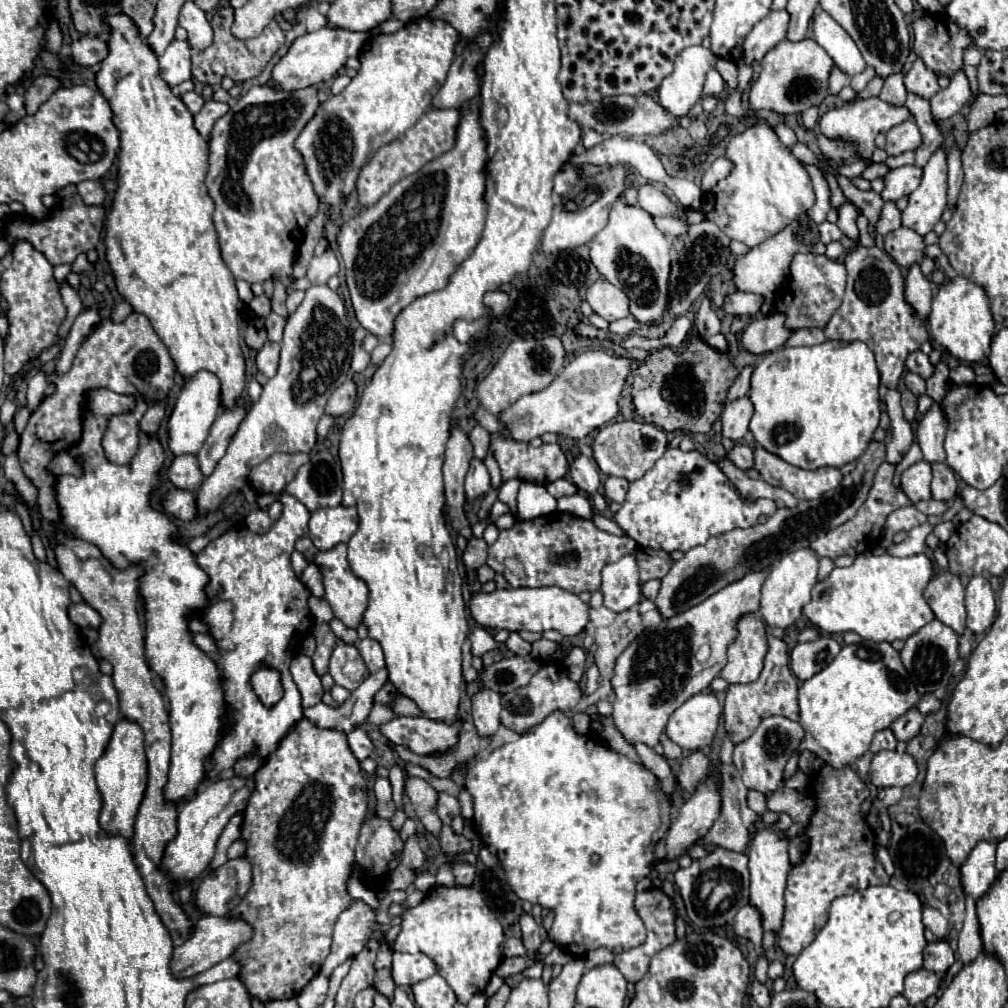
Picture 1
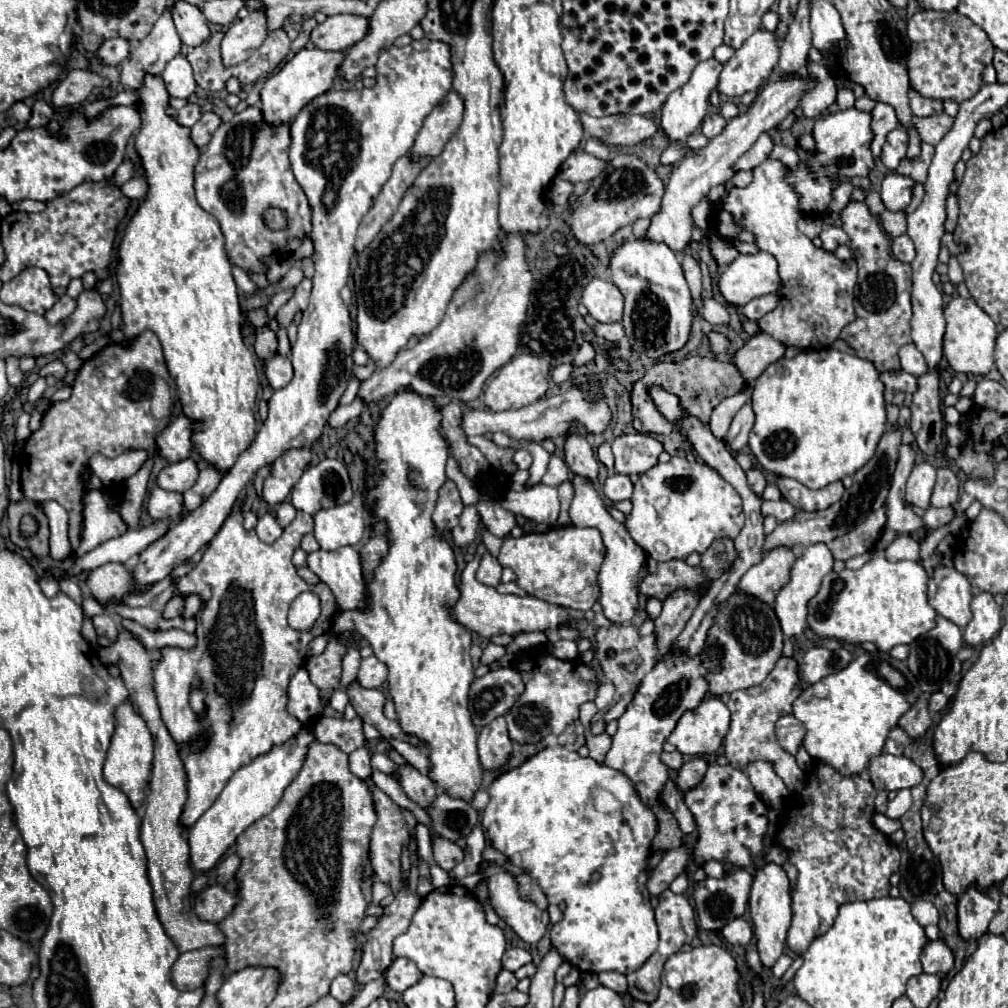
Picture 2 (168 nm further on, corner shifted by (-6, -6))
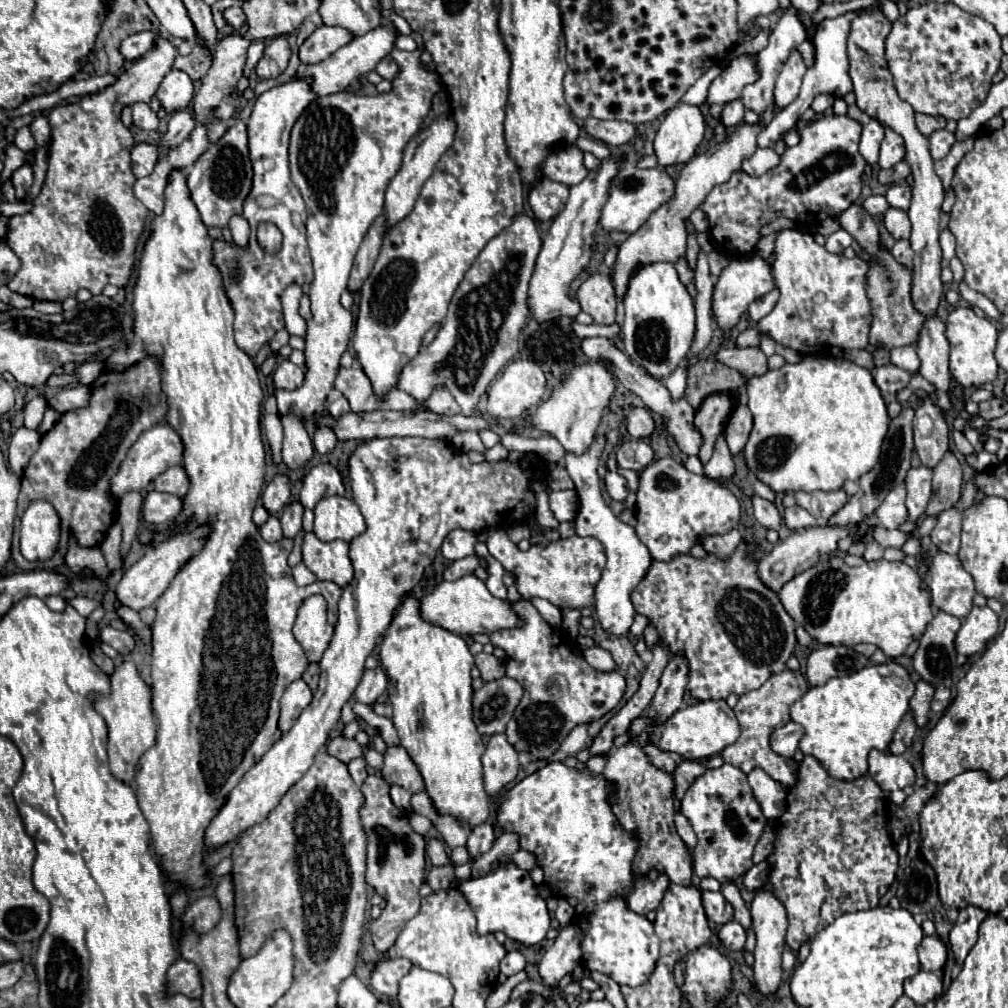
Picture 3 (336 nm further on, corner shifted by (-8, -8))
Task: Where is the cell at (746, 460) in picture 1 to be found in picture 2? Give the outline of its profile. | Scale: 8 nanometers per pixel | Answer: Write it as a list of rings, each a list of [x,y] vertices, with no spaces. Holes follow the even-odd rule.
[[[750,468],[750,470],[746,472],[746,476],[748,476],[750,488],[760,496],[762,490],[764,490],[764,486],[766,486],[766,476],[764,476],[764,472],[762,472],[760,468]]]

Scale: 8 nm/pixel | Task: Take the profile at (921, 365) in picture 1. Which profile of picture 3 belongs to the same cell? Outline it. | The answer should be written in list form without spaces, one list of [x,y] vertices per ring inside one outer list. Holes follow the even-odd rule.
[[[900,346],[900,348],[890,350],[890,362],[910,374],[918,372],[918,368],[920,368],[920,360],[918,360],[914,346]]]

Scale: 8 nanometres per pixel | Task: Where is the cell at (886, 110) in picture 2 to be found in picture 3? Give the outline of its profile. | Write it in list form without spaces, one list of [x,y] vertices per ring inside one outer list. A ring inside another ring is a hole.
[[[870,120],[860,138],[860,154],[866,160],[866,164],[876,164],[878,162],[878,152],[880,152],[880,142],[884,138],[884,126],[878,120]]]

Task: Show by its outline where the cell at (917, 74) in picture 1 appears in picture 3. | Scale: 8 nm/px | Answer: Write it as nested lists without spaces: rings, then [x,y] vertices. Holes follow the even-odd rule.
[[[916,114],[916,126],[924,136],[930,136],[934,130],[946,128],[946,120],[942,116],[926,116],[926,114]]]

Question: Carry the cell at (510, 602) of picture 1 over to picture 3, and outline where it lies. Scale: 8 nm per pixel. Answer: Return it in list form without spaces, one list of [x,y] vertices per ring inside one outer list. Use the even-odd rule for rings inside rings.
[[[474,574],[462,576],[454,582],[438,582],[430,592],[426,592],[420,598],[420,614],[426,622],[442,626],[444,630],[450,630],[458,636],[470,636],[470,634],[492,634],[502,628],[514,628],[520,626],[520,618],[514,614],[512,606],[500,598],[494,598],[486,584],[478,580]]]

